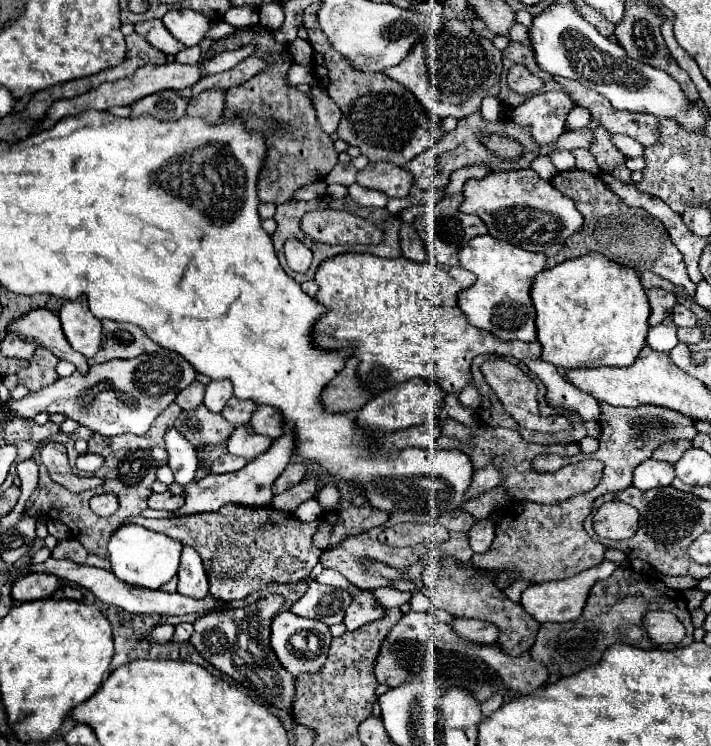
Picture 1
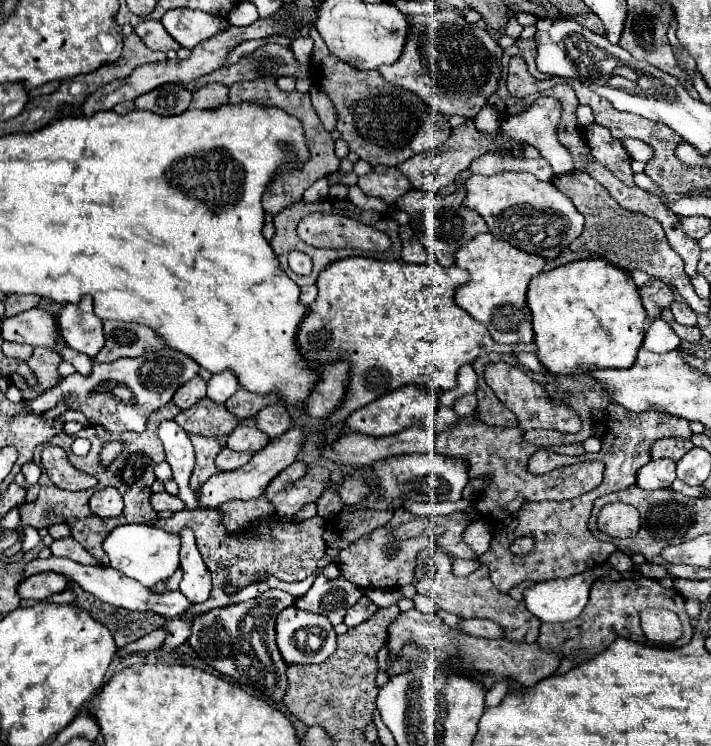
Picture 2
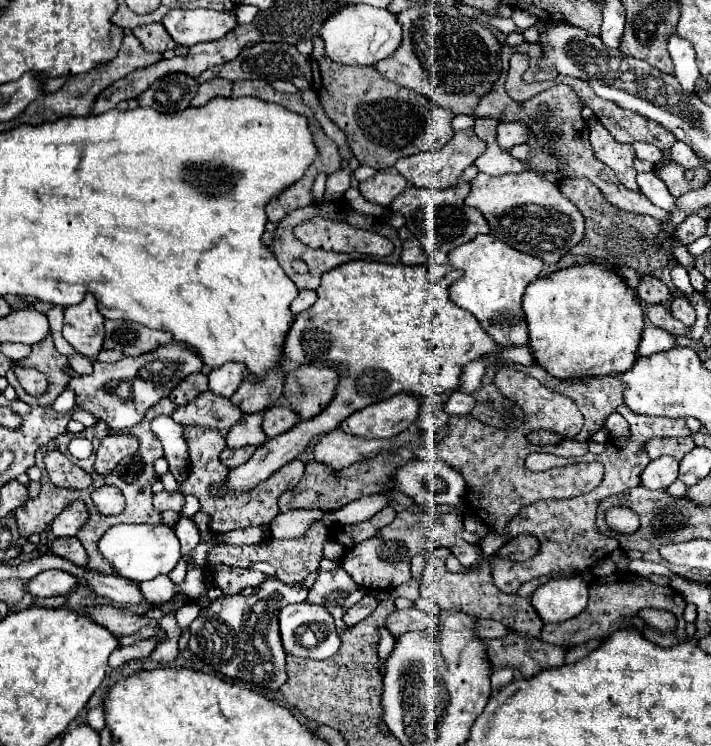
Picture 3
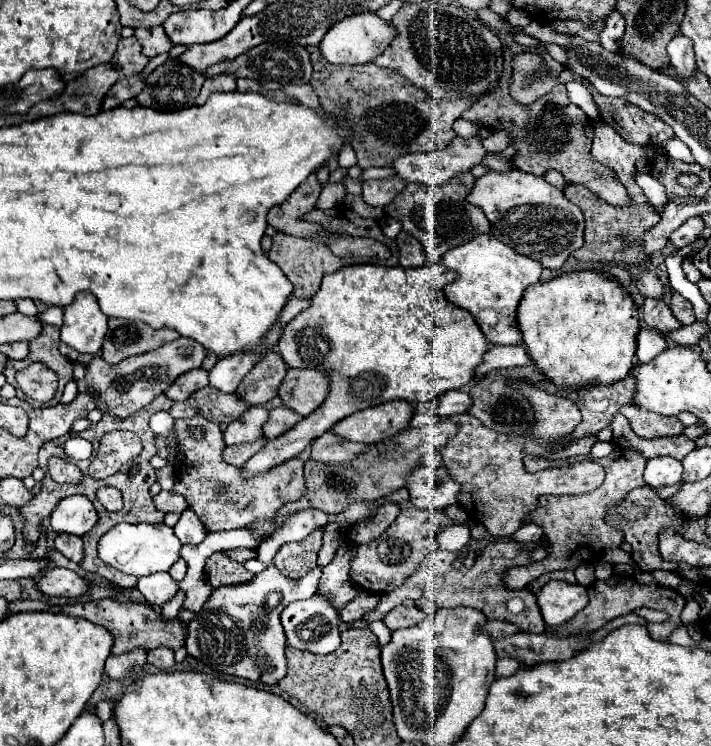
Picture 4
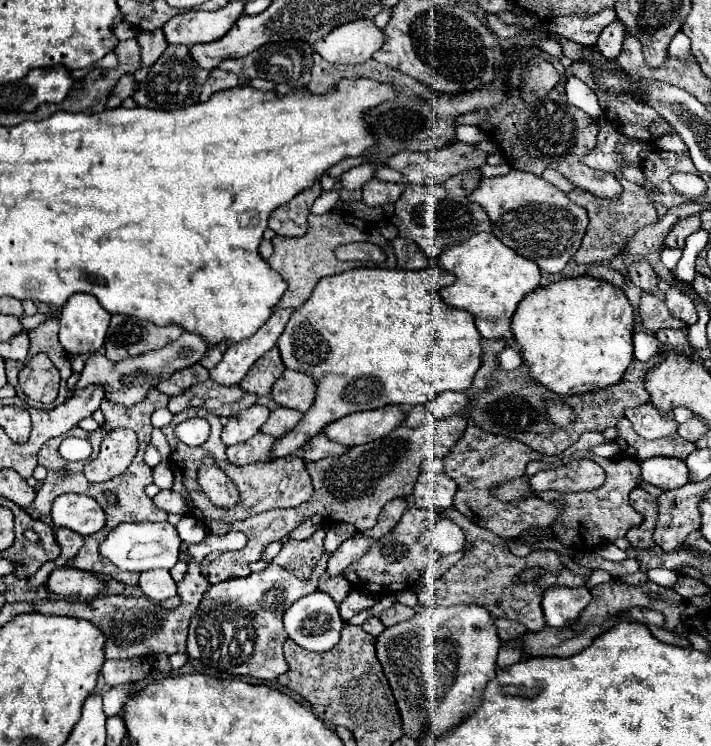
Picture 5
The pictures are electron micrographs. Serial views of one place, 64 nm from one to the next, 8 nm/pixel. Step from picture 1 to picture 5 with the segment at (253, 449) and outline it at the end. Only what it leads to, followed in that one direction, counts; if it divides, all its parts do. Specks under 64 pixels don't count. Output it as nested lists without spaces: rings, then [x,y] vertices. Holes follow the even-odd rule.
[[[252,404],[244,412],[238,412],[238,416],[230,416],[222,430],[222,442],[226,446],[232,446],[252,438],[256,432],[260,432],[260,426],[268,420],[268,414],[270,410],[266,406]]]

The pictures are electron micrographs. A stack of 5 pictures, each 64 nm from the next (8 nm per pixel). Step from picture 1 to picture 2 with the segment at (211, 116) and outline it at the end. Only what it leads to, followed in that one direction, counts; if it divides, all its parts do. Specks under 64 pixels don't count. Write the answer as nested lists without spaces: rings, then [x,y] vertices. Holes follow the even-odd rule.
[[[208,84],[194,92],[190,108],[216,108],[220,104],[228,102],[228,86],[224,84]]]

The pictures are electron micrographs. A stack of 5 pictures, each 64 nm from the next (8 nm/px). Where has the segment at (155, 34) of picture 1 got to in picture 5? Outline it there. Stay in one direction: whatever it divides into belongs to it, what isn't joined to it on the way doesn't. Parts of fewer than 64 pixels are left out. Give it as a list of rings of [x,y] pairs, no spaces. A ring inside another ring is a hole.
[[[152,30],[152,32],[138,32],[136,36],[140,48],[142,48],[142,68],[150,68],[158,58],[160,54],[166,50],[168,42],[162,34],[162,30]]]

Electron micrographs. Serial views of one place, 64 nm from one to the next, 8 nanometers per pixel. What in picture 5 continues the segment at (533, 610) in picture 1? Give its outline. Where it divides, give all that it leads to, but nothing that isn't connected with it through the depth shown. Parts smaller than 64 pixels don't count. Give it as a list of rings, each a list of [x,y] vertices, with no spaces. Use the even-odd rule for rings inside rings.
[[[550,586],[542,598],[542,610],[548,626],[564,628],[576,622],[580,612],[592,600],[586,588],[566,588],[566,586]]]

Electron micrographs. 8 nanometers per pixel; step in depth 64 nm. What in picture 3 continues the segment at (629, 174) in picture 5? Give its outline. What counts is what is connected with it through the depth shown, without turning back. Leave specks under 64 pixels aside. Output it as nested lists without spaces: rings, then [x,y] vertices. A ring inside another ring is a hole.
[[[646,172],[646,174],[638,174],[636,176],[640,192],[644,196],[648,196],[648,200],[652,200],[652,204],[664,208],[664,210],[672,210],[676,206],[676,198],[672,194],[668,194],[668,188],[658,180],[658,176],[654,176],[654,172]]]

